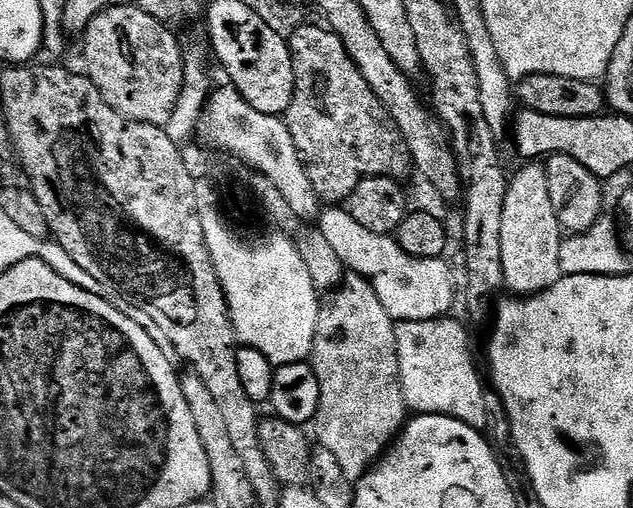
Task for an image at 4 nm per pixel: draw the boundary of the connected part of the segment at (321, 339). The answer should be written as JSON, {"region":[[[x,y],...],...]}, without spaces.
{"region":[[[361,274],[347,275],[329,296],[330,301],[318,312],[318,321],[312,324],[312,350],[308,363],[316,374],[316,382],[320,382],[320,406],[312,421],[312,432],[314,428],[317,443],[336,457],[350,480],[357,482],[394,443],[408,419],[396,354],[396,322],[388,310],[384,310],[380,298],[376,298],[376,290],[370,281]]]}

